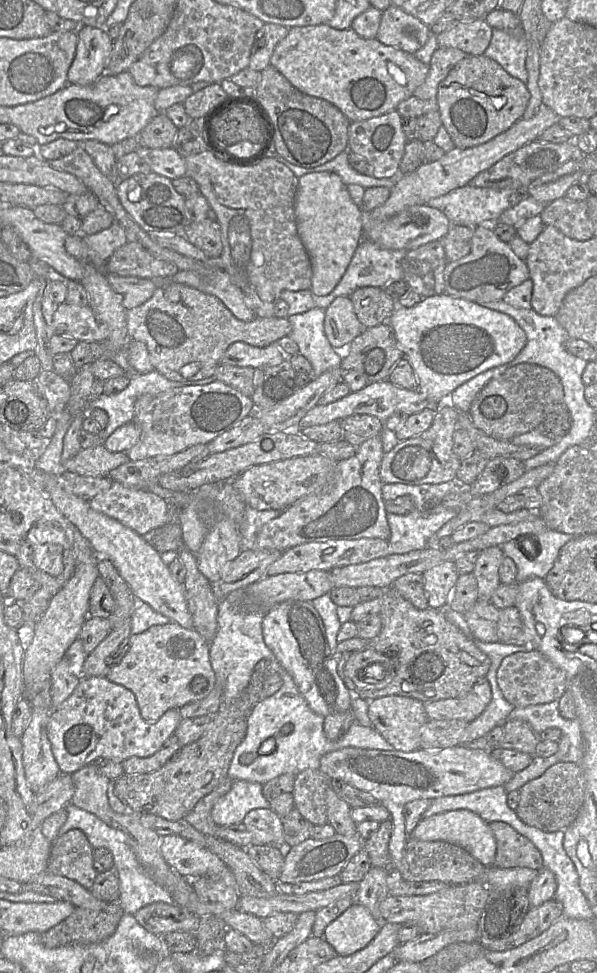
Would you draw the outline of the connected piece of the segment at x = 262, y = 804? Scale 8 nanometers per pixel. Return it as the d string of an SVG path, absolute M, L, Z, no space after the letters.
M235 780L229 792L213 805L211 810L213 822L217 826L239 824L251 810L269 808L262 788L263 785L257 782Z

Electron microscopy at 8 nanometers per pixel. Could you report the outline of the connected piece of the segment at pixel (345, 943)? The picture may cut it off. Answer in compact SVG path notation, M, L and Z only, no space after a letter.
M355 901L326 927L324 938L339 956L349 956L365 948L380 929L381 921Z

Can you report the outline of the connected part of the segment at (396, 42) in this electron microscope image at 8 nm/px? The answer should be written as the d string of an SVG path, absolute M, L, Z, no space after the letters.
M394 5L382 11L376 39L384 45L415 53L431 34L429 26Z

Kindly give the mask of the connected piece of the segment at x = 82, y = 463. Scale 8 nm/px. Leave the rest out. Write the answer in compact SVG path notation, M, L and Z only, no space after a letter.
M103 444L81 450L63 463L63 469L81 476L108 477L113 469L130 461L125 452L110 452Z

